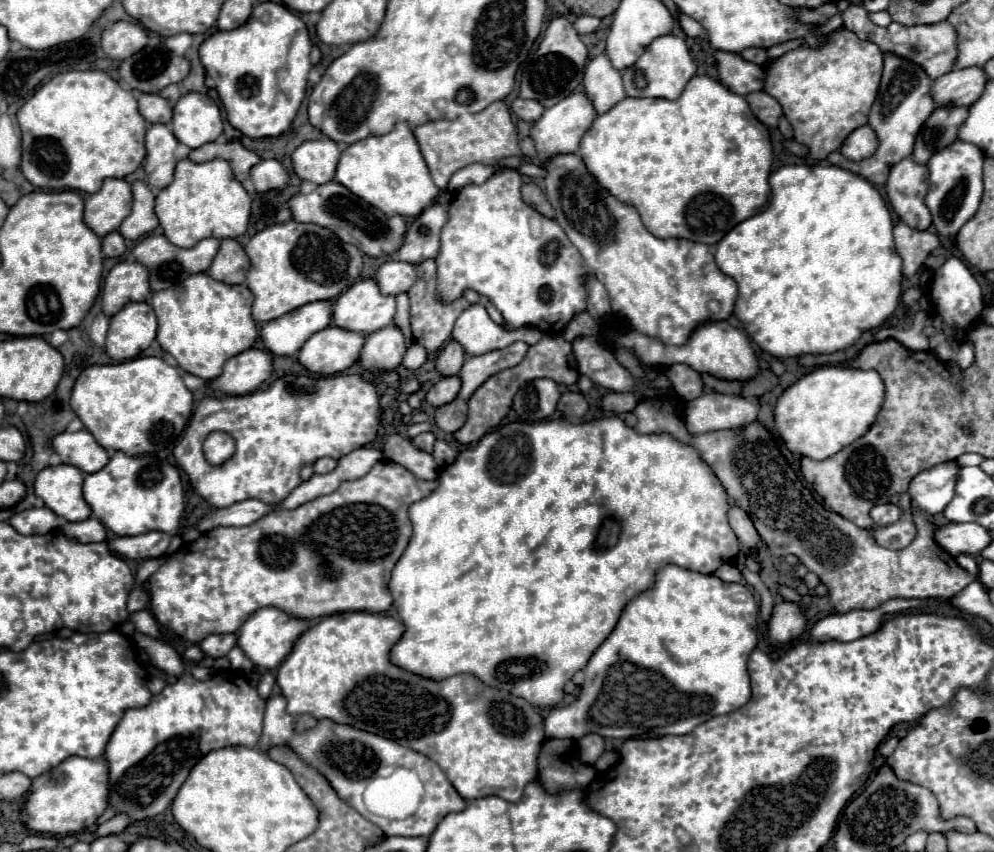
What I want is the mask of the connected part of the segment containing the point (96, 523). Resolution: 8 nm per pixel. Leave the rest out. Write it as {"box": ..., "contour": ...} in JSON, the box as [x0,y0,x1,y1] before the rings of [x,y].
{"box":[63,516,107,544],"contour":[[[95,516],[83,520],[83,522],[69,522],[63,526],[65,534],[87,544],[87,542],[103,542],[107,540],[107,528],[103,526],[101,520],[97,520]]]}

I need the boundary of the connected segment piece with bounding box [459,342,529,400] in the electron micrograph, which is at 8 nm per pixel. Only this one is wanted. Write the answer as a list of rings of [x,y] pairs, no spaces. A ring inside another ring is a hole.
[[[513,342],[511,346],[503,350],[493,350],[481,356],[469,356],[459,372],[459,378],[463,382],[459,396],[469,400],[469,396],[493,374],[513,368],[521,362],[521,358],[527,354],[527,344],[525,342]]]

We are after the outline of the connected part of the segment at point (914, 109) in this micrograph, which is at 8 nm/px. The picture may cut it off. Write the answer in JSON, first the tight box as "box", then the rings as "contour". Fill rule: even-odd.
{"box":[827,52,937,186],"contour":[[[887,52],[883,78],[881,78],[881,86],[879,86],[879,96],[869,114],[869,126],[877,132],[877,138],[879,138],[877,152],[871,158],[861,160],[861,162],[847,160],[841,156],[841,152],[829,154],[827,160],[831,164],[837,164],[841,168],[847,168],[847,170],[867,178],[875,186],[885,186],[889,170],[903,158],[911,156],[913,142],[917,138],[917,130],[923,126],[925,118],[929,118],[929,114],[937,108],[931,98],[931,84],[933,84],[933,80],[925,74],[925,70],[921,66],[917,66],[915,62],[911,62],[907,58]]]}

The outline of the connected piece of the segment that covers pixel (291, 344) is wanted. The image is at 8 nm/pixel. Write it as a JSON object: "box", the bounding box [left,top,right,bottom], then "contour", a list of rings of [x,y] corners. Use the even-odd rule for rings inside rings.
{"box":[261,302,331,356],"contour":[[[309,302],[309,306],[285,314],[285,318],[275,318],[273,322],[263,324],[261,340],[271,354],[293,356],[315,332],[331,324],[331,316],[331,302]]]}

